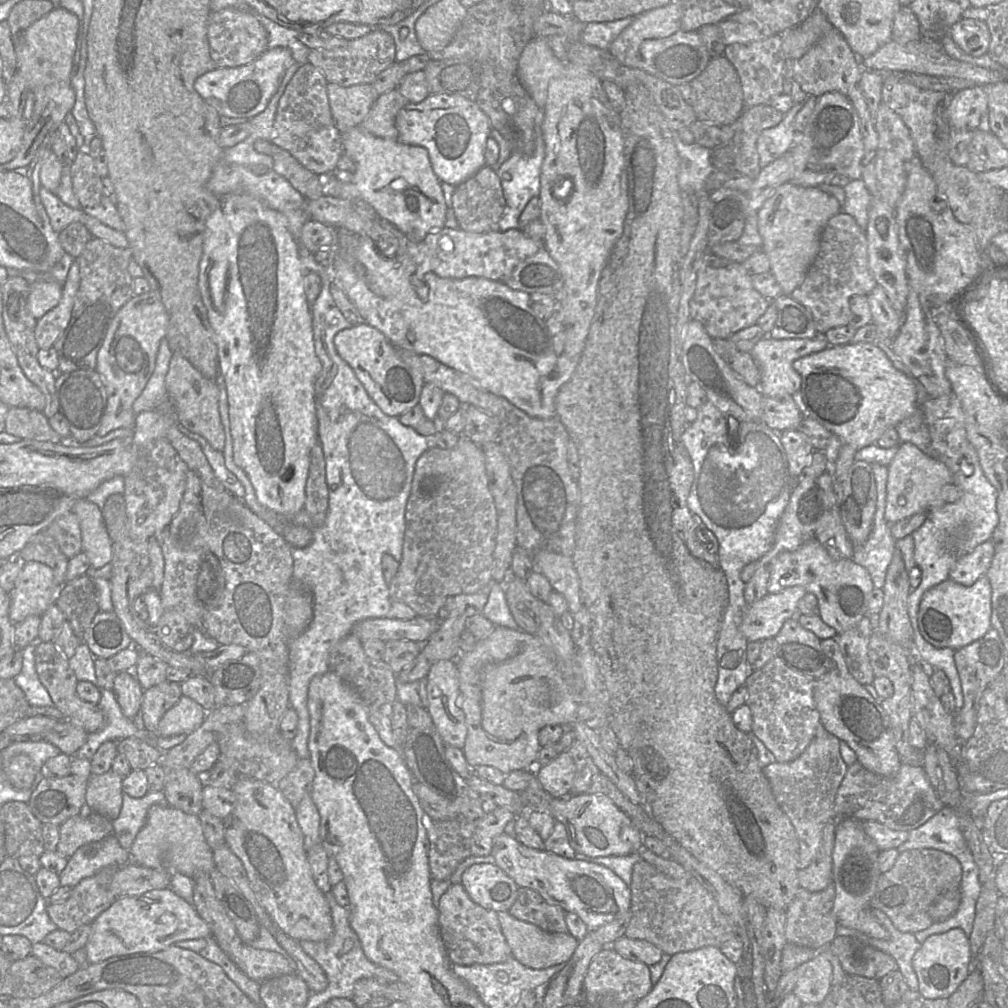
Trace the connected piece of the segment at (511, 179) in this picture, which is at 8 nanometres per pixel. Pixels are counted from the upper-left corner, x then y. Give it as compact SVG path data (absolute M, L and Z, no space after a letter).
M539 133L537 149L532 156L511 153L496 170L505 198L505 208L497 230L519 228L519 217L530 199L540 193L541 167L545 158L545 141Z

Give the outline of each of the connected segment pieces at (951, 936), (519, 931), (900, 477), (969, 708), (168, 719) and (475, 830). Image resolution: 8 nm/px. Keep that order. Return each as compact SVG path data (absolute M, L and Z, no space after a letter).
M959 928L929 936L912 959L917 974L919 992L928 999L950 998L974 967L969 936Z
M497 912L497 917L512 956L521 964L533 969L544 969L567 963L579 943L569 932L547 932L534 924L513 917L508 912Z
M904 442L898 445L898 451L888 465L886 483L885 519L896 523L919 512L945 504L941 499L941 490L946 484L953 482L950 469L938 459L922 452L912 443Z
M991 627L987 633L974 642L955 650L955 664L960 676L964 705L955 715L957 736L961 743L972 737L978 717L980 699L988 684L1002 673L1005 665L1005 649L998 631Z
M182 695L179 702L164 714L152 735L154 738L189 735L202 725L206 715L207 711L199 703Z
M501 806L474 820L462 816L433 820L424 814L423 824L429 840L428 862L431 877L438 881L448 880L466 858L492 854L494 839L504 833L507 823L516 817L517 814Z

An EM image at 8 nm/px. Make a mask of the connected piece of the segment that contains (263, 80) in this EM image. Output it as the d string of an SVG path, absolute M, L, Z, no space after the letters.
M270 48L248 64L228 68L216 67L204 73L196 79L194 88L220 116L251 119L266 109L278 90L281 78L293 64L294 60L289 49Z

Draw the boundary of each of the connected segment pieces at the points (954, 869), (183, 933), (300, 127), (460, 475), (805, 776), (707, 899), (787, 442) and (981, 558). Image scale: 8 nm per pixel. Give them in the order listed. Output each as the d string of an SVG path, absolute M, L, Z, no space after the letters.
M922 848L904 851L893 867L881 874L870 907L883 911L901 932L914 934L925 930L934 923L929 908L947 892L960 888L962 872L959 860L941 850Z
M170 888L151 890L138 896L118 897L92 923L84 946L89 964L96 964L115 956L141 952L157 952L178 941L209 938L212 931L194 905Z
M310 63L299 66L279 99L270 139L272 144L288 152L304 168L317 175L333 173L342 154L341 132L336 128L332 117L327 85L328 82L319 68Z
M460 436L453 448L441 449L430 447L417 460L413 474L411 491L405 510L405 534L403 542L402 560L398 572L389 584L391 602L401 602L412 608L418 616L438 618L440 608L448 597L460 594L475 594L492 581L493 552L496 545L497 513L493 497L488 486L485 456L480 445L471 441L467 436Z
M827 732L824 736L814 738L793 761L776 761L762 768L775 800L795 830L799 869L807 868L816 858L824 826L838 820L835 812L836 794L848 768L841 757L839 746L840 740Z
M644 860L636 862L630 883L631 919L624 936L646 940L670 956L678 952L696 950L705 946L720 947L724 942L739 938L735 922L724 914L712 894L694 877L674 879L660 872Z
M797 429L786 430L780 433L780 442L786 453L791 476L799 477L813 453L809 438Z
M991 540L982 542L957 560L949 578L964 586L973 585L981 576L986 575L994 553L995 548Z

